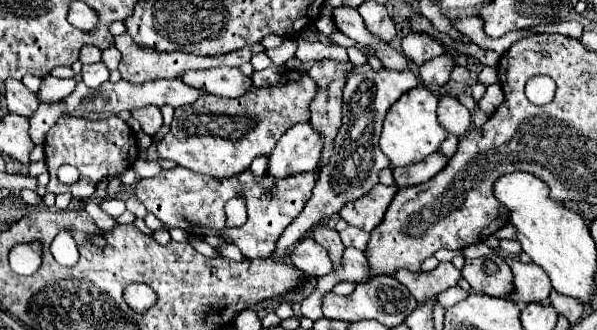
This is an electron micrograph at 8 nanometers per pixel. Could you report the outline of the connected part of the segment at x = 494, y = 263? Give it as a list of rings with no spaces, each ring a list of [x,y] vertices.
[[[500,255],[466,259],[466,265],[462,267],[462,277],[476,293],[486,293],[492,297],[510,299],[514,289],[514,275]]]

